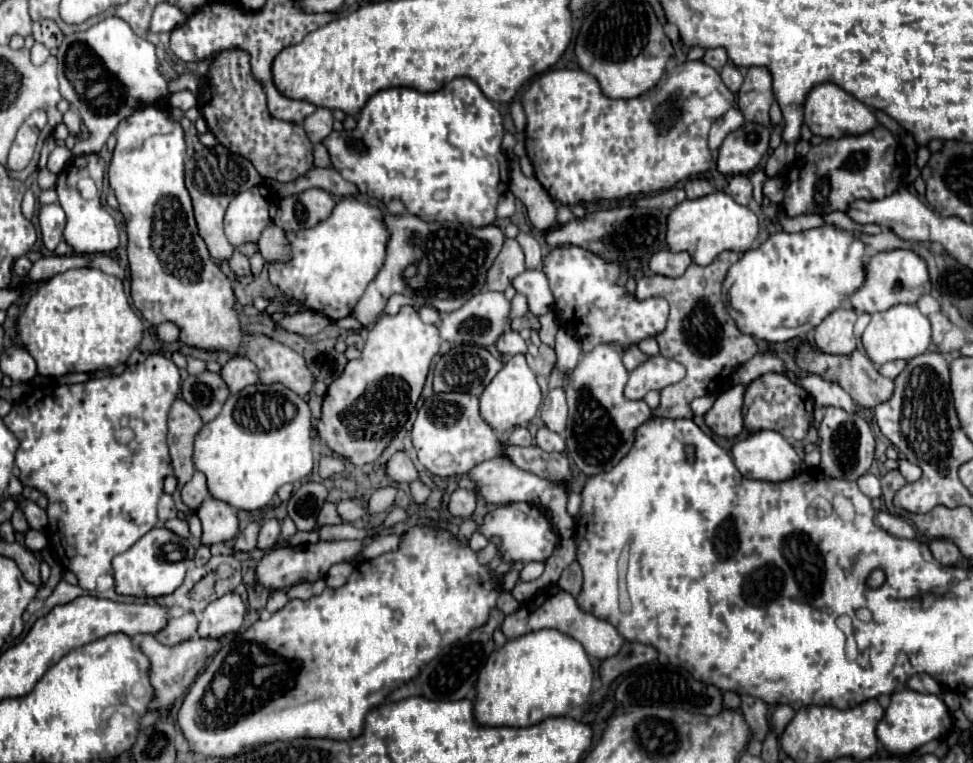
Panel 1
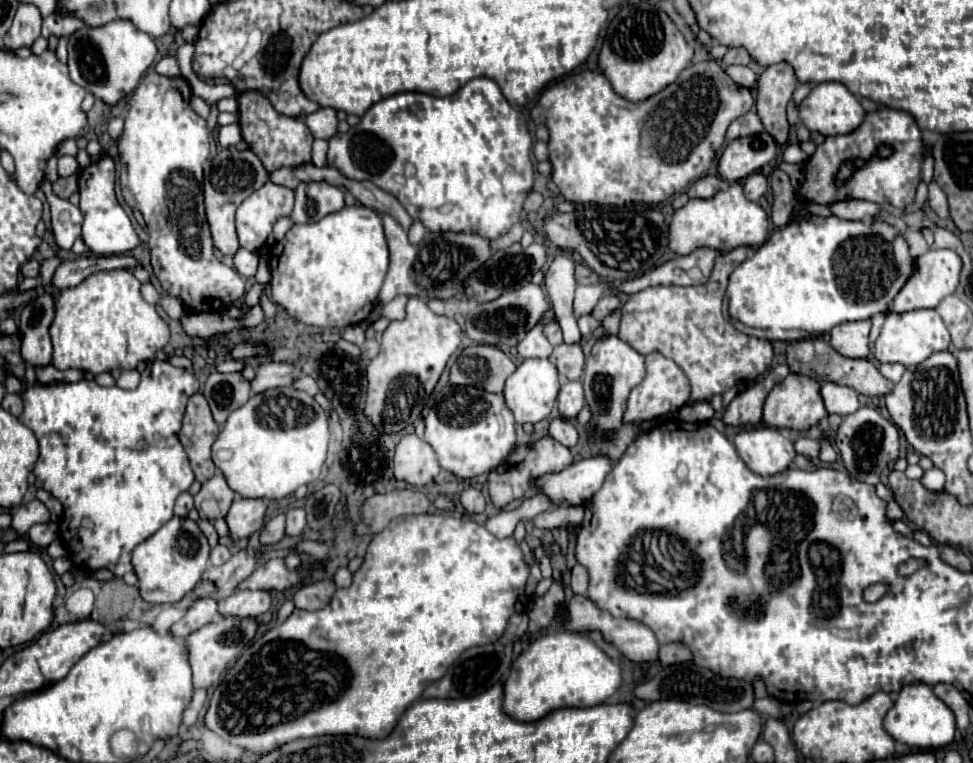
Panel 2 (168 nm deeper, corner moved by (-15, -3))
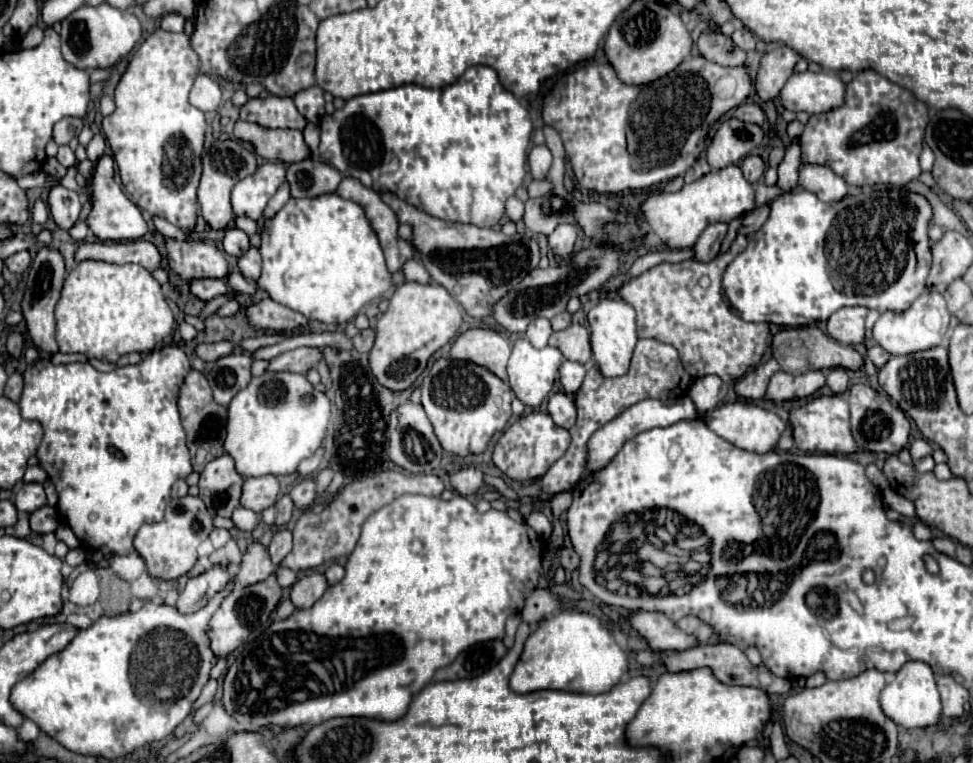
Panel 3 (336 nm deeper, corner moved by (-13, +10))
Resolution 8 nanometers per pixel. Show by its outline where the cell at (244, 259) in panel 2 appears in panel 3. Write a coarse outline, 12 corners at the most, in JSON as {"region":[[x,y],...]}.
{"region":[[225,229],[223,249],[241,257],[249,249],[247,233]]}

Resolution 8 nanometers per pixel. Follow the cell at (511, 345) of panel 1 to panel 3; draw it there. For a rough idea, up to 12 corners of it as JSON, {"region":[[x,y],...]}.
{"region":[[537,319],[525,335],[533,347],[545,347],[553,333],[549,319]]}

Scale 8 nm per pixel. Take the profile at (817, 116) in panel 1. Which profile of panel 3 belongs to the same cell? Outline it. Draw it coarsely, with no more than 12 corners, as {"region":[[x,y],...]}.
{"region":[[833,71],[793,73],[781,89],[791,111],[843,105],[845,83]]}

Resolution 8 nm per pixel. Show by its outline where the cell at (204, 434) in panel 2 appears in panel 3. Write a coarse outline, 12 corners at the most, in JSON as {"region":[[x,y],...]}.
{"region":[[191,369],[177,409],[193,471],[223,455],[227,409]]}

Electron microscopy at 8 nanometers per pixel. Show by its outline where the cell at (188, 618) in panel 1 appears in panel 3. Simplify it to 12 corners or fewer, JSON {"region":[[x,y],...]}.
{"region":[[225,567],[191,577],[177,599],[181,613],[193,613],[235,579]]}

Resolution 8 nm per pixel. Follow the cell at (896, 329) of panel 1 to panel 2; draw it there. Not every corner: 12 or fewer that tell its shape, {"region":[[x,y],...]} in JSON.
{"region":[[935,310],[887,314],[873,356],[921,364],[951,344]]}

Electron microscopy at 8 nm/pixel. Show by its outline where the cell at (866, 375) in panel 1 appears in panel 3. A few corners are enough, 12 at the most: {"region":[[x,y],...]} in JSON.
{"region":[[819,327],[773,337],[787,373],[823,367],[859,369],[861,355]]}

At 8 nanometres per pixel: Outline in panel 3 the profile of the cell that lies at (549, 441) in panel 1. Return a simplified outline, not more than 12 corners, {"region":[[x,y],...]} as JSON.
{"region":[[567,393],[549,397],[549,415],[565,429],[575,425],[575,403]]}

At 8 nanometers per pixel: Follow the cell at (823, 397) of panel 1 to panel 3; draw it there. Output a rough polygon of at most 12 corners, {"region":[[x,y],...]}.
{"region":[[831,369],[827,387],[833,393],[845,393],[849,387],[847,371]]}

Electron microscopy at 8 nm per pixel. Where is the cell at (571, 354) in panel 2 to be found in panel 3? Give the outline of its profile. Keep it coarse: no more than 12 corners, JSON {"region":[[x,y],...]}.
{"region":[[579,323],[555,331],[549,345],[569,361],[589,365],[589,329]]}

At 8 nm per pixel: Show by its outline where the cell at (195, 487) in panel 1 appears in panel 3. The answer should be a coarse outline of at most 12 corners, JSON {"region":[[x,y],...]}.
{"region":[[231,455],[201,471],[199,497],[215,517],[239,507],[243,475]]}

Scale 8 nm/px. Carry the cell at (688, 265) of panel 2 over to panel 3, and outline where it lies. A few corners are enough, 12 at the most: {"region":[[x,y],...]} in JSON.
{"region":[[713,223],[693,247],[697,261],[715,259],[727,223]]}

